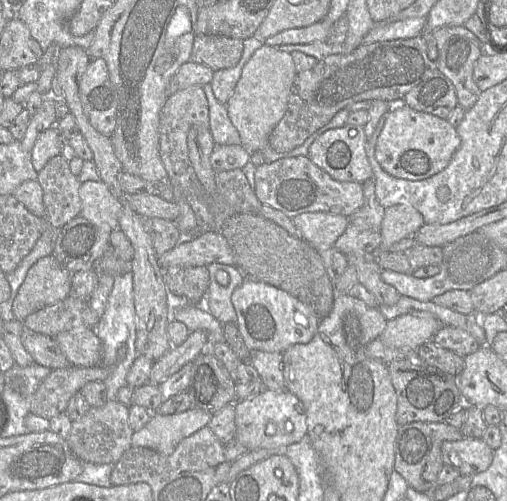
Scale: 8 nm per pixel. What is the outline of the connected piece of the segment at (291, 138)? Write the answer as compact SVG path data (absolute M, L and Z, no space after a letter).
M421 35L360 45L347 54L329 55L313 68L297 73L286 112L271 132L269 146L278 153L289 152L348 105L366 100L403 100L426 74L436 70L437 63L429 59L427 43Z

